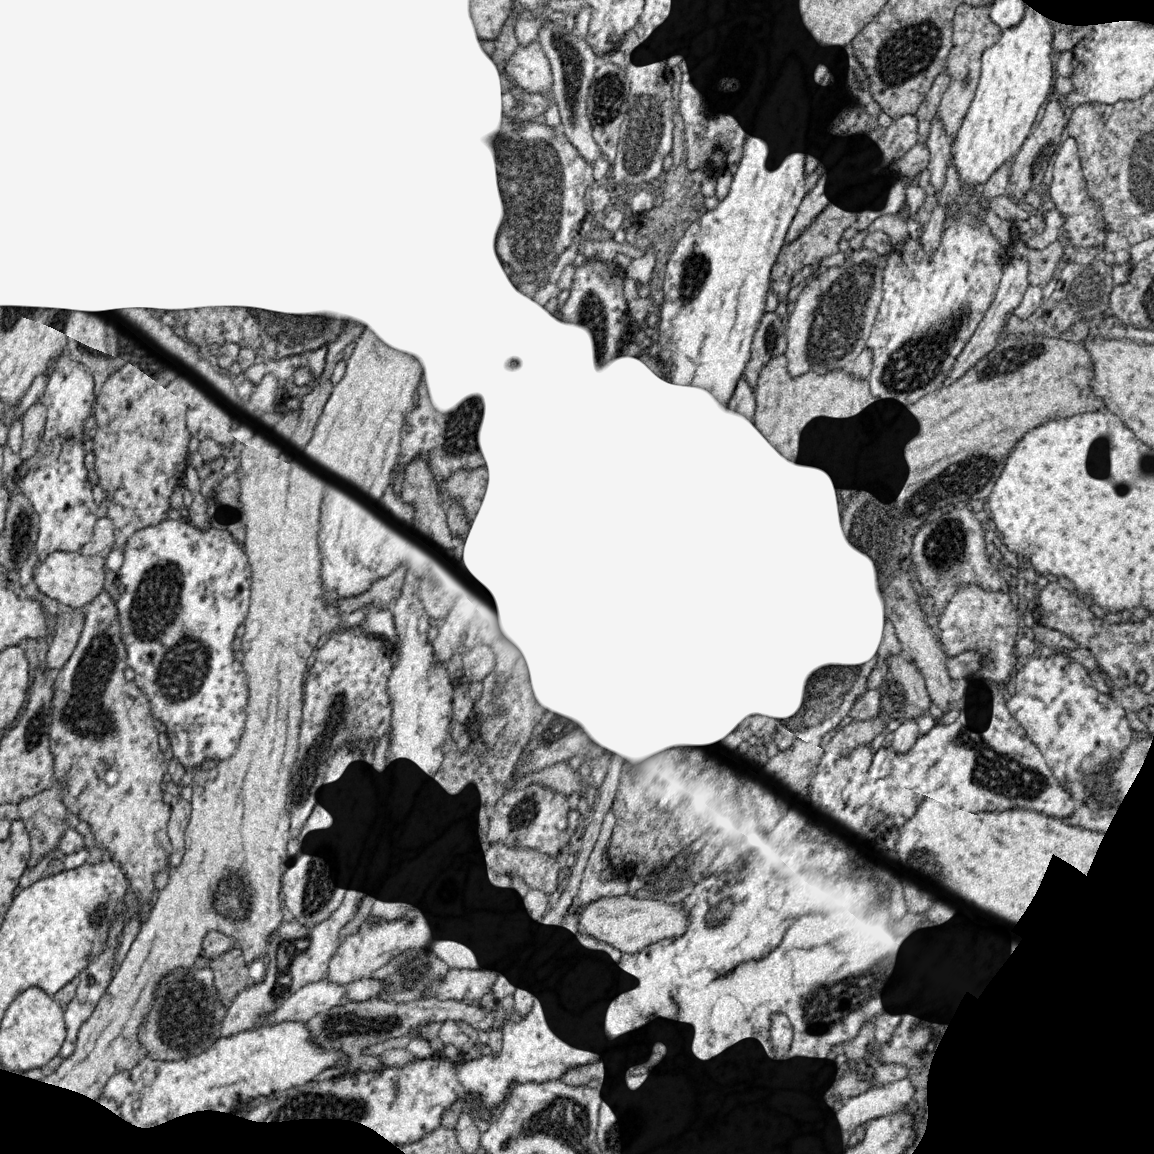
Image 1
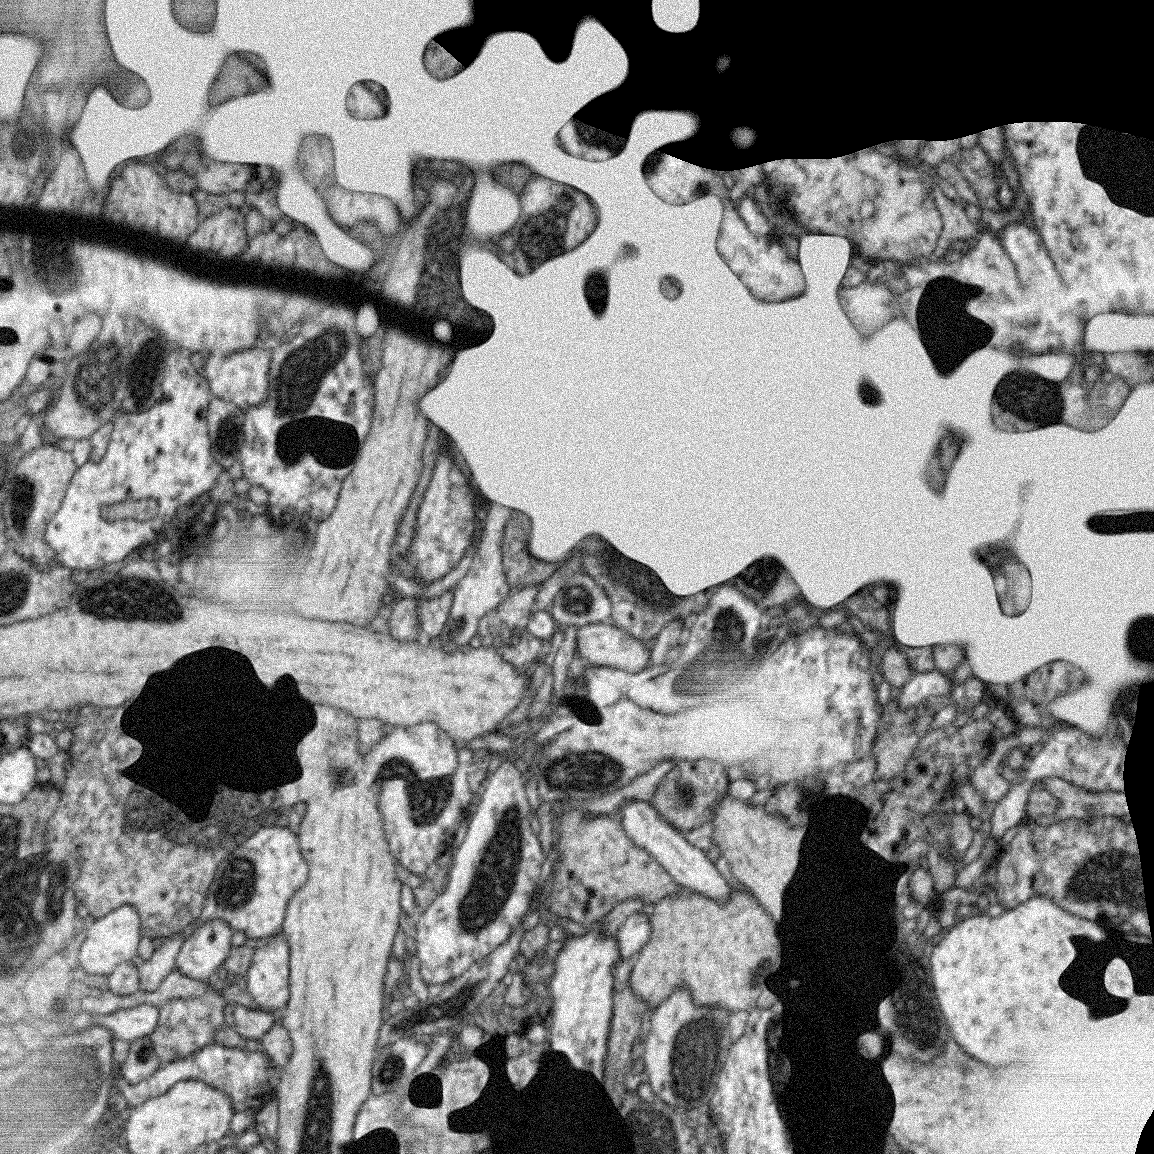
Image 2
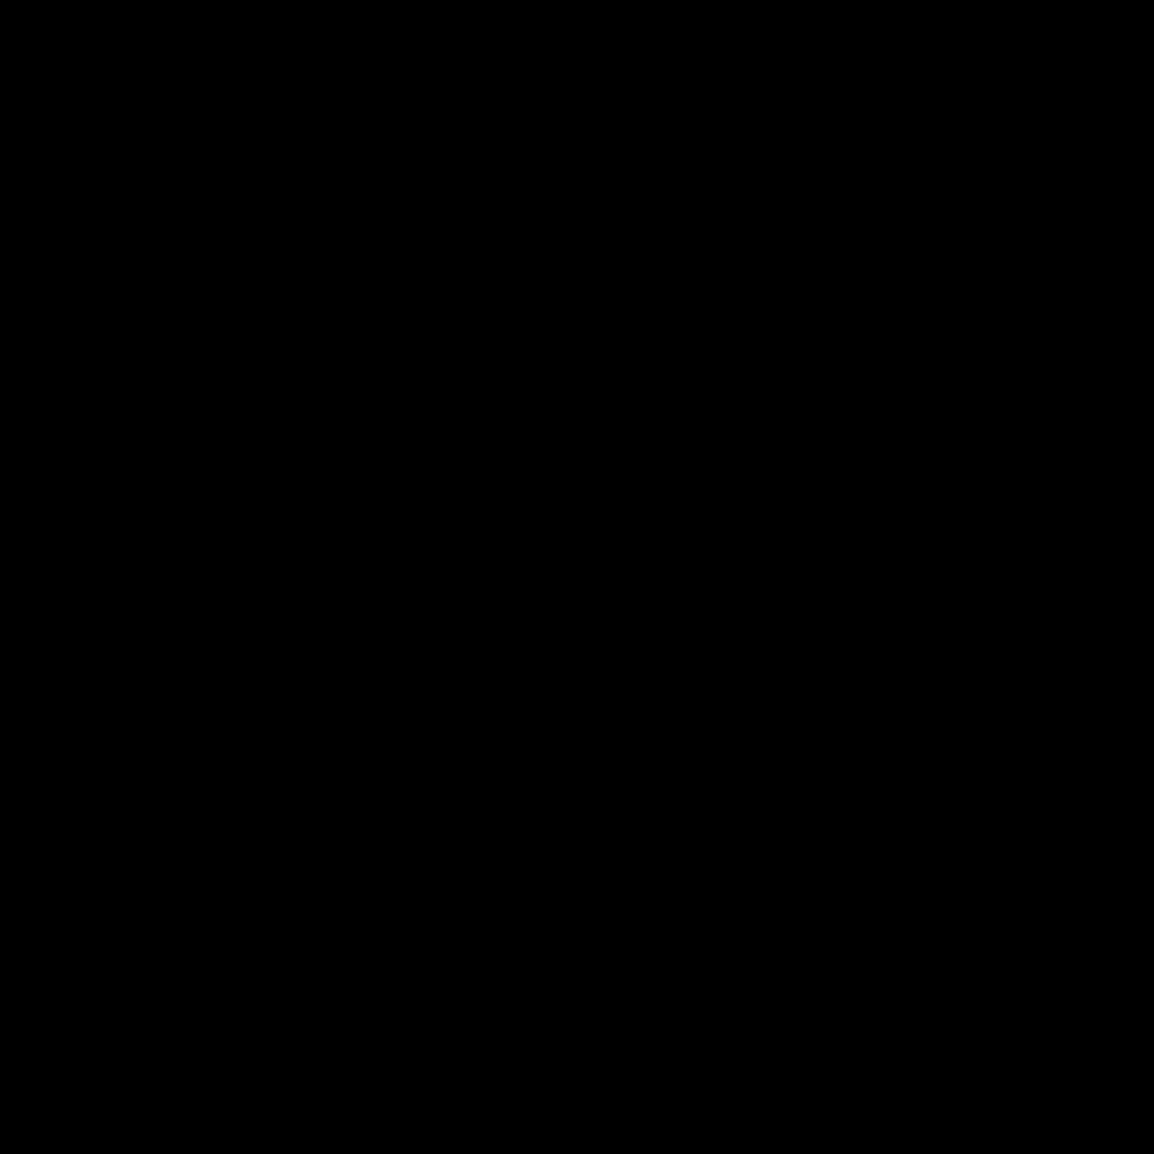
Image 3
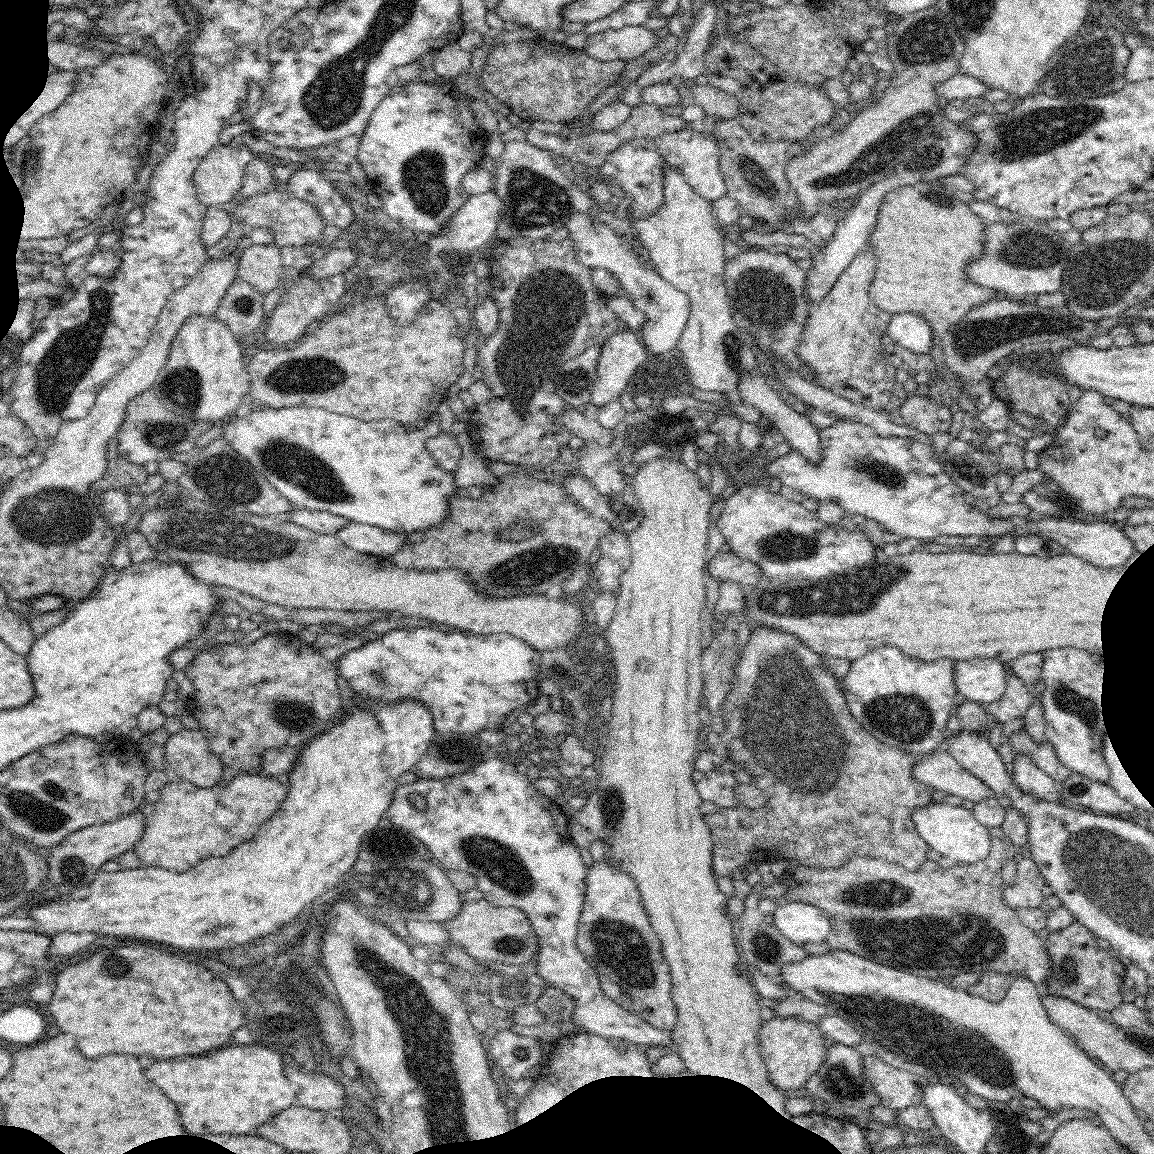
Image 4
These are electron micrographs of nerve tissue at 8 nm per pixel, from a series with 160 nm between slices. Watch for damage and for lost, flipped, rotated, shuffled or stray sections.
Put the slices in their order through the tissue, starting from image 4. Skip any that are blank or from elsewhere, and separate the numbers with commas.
4, 2, 1

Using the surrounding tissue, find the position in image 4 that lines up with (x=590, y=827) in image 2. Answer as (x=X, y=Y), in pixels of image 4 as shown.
(x=794, y=377)

